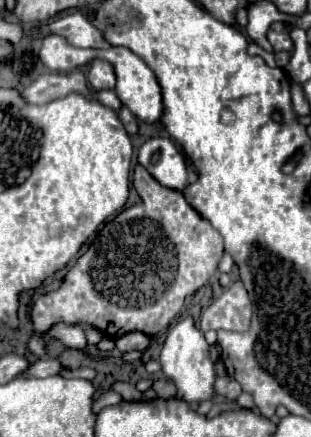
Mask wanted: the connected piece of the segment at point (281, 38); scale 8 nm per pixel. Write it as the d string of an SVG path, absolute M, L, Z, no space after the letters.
M268 31L268 39L270 39L270 43L272 43L272 47L274 47L276 51L282 51L282 49L292 51L292 49L294 49L292 41L288 39L288 33L274 33L274 31Z

